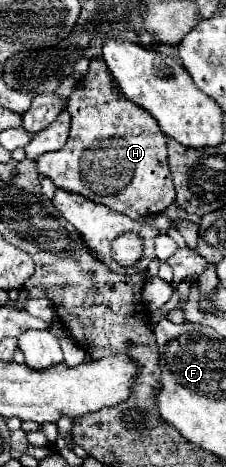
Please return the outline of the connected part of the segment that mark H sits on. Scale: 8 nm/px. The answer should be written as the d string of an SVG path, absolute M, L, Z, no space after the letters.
M103 58L89 62L87 76L77 82L67 100L67 112L71 114L67 144L59 152L39 156L39 176L49 176L57 188L77 192L133 220L163 212L175 202L167 160L167 136L163 136L149 112L143 112L143 108L115 92L113 76L107 72Z

